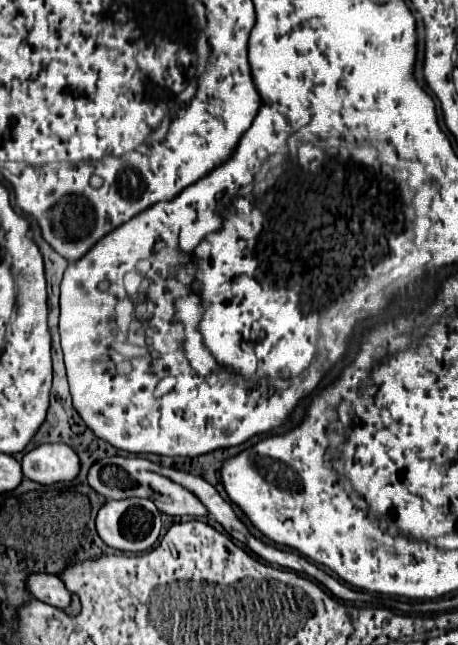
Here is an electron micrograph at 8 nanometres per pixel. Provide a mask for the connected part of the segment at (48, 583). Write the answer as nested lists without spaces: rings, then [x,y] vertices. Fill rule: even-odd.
[[[31,573],[25,581],[25,587],[29,589],[31,597],[59,609],[65,609],[71,601],[71,593],[65,589],[61,579],[49,573]]]

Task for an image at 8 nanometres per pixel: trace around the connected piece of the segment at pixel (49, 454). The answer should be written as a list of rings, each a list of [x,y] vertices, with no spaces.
[[[63,443],[39,445],[21,459],[23,475],[41,485],[71,481],[79,473],[77,453]]]

